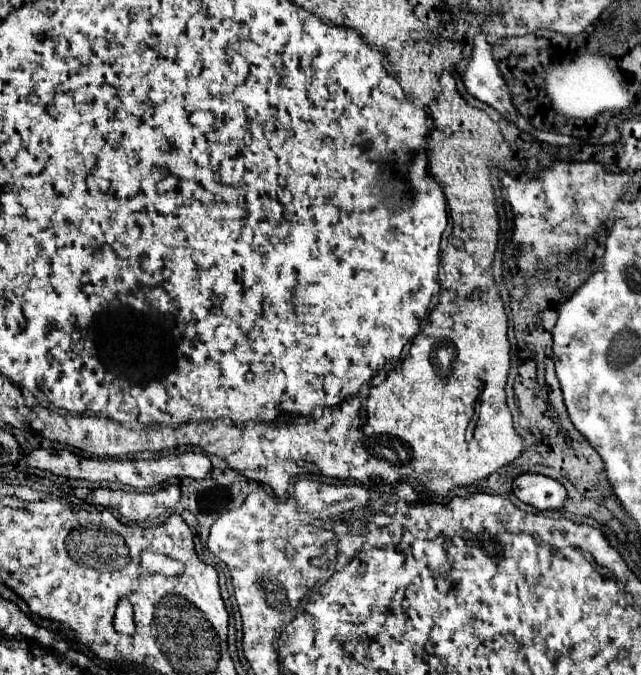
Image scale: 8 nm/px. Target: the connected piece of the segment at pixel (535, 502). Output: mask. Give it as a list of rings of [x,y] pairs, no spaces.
[[[523,473],[513,481],[513,493],[519,501],[537,509],[559,509],[567,497],[565,487],[545,475]]]

